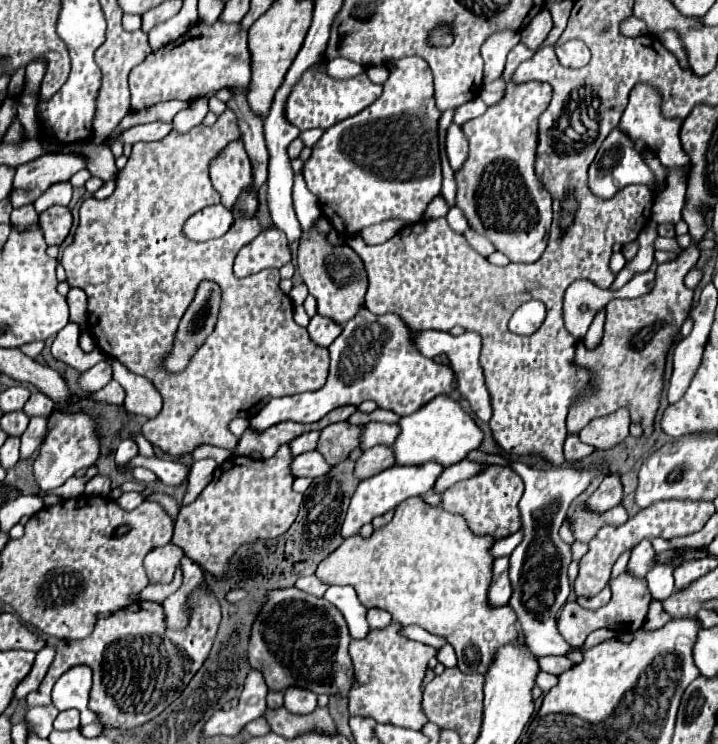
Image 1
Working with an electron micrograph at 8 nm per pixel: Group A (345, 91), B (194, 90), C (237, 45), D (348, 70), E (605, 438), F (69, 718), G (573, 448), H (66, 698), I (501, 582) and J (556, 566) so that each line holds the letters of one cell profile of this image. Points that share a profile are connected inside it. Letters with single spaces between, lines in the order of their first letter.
A
B C
D
E
F
G
H
I
J

